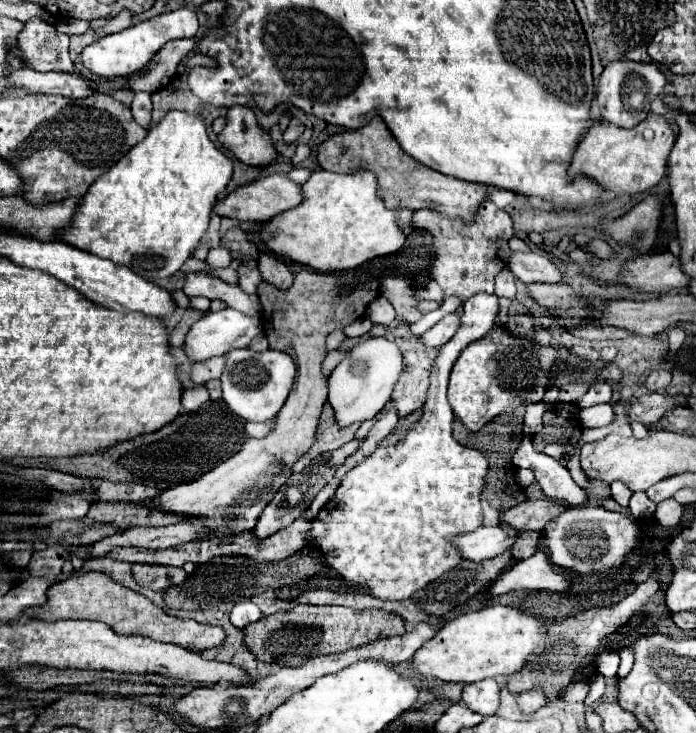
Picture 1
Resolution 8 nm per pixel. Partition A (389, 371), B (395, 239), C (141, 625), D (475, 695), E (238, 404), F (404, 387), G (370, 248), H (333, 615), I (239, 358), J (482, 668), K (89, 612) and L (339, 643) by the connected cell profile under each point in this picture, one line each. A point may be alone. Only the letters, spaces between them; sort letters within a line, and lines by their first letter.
A
B G
C K
D
E I
F
H L
J

